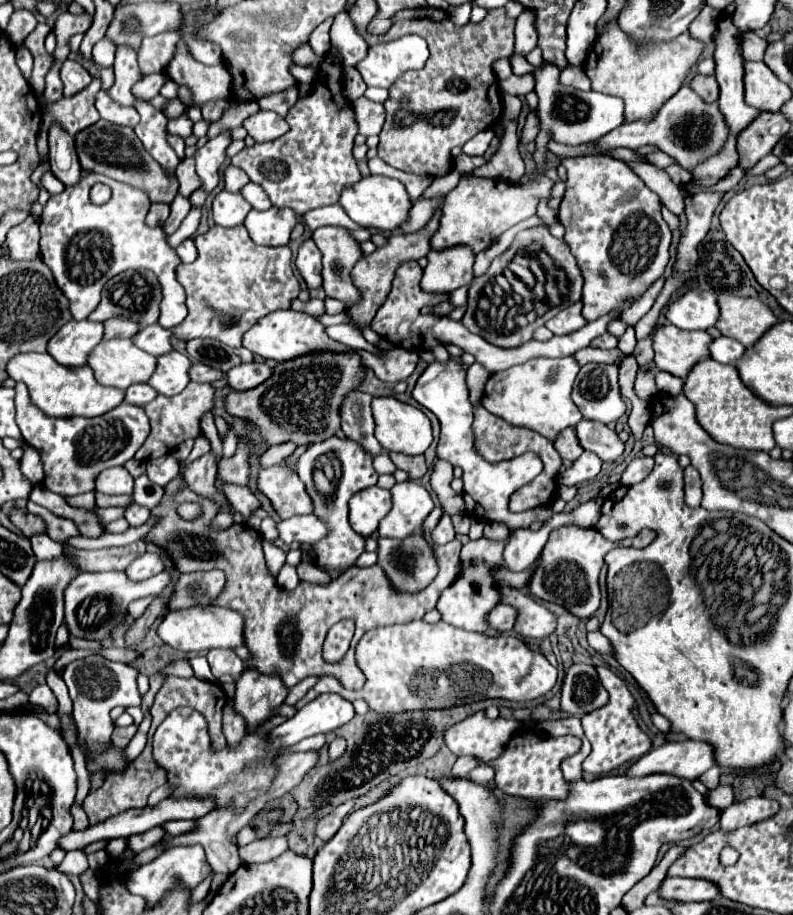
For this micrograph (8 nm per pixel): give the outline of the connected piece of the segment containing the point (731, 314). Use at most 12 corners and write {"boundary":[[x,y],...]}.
{"boundary":[[719,295],[715,327],[751,347],[773,323],[759,299]]}

